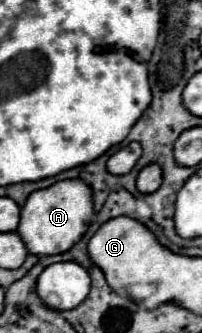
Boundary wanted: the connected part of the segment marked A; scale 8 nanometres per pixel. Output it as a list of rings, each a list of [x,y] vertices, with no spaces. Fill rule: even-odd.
[[[81,179],[59,181],[47,189],[39,189],[29,195],[21,209],[21,221],[17,233],[33,255],[57,255],[71,249],[87,231],[93,217],[91,189]]]

